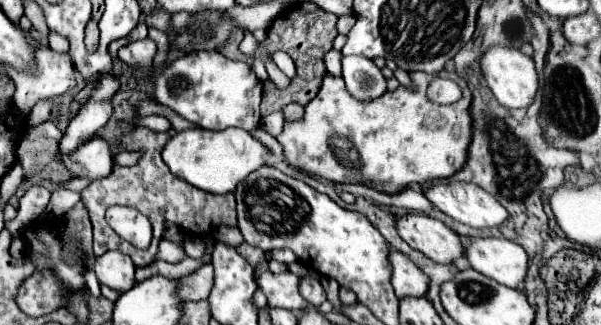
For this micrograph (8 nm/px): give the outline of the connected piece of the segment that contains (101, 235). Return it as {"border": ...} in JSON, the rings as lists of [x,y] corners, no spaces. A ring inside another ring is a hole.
{"border":[[[134,127],[132,131],[124,131],[120,137],[118,151],[136,151],[136,149],[142,151],[142,157],[138,159],[138,163],[132,167],[122,167],[116,163],[112,173],[106,179],[100,179],[100,181],[88,185],[86,189],[82,189],[80,197],[82,197],[82,203],[88,211],[88,217],[90,217],[92,227],[94,227],[94,255],[96,257],[106,253],[106,251],[116,249],[116,251],[130,255],[136,267],[144,267],[154,259],[154,255],[158,251],[158,243],[160,243],[162,233],[164,233],[164,223],[168,223],[168,221],[176,223],[180,229],[192,231],[192,233],[210,233],[218,225],[236,225],[234,193],[214,195],[214,193],[194,189],[190,185],[190,195],[188,195],[188,183],[184,179],[172,175],[170,169],[166,167],[166,163],[162,161],[160,153],[168,141],[170,141],[168,133],[154,133],[146,127]],[[112,205],[134,207],[150,219],[152,229],[154,229],[154,237],[152,237],[152,245],[146,251],[132,247],[128,241],[124,241],[120,235],[116,235],[114,229],[106,223],[104,213]]]}

